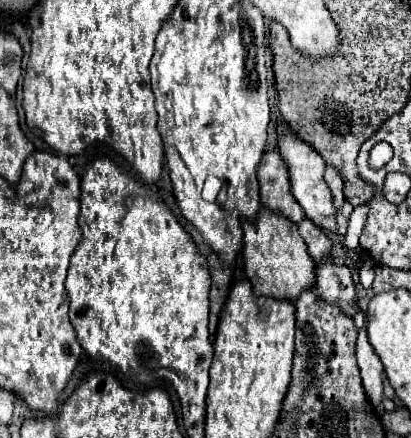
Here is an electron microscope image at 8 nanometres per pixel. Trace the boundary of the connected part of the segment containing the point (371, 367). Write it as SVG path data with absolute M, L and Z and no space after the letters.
M362 329L358 333L356 355L358 355L358 367L360 367L360 373L362 373L362 381L364 381L366 395L372 401L374 407L380 407L382 405L382 397L384 397L384 387L382 387L384 367L380 363L380 357L372 349L372 345L368 343L366 329Z

